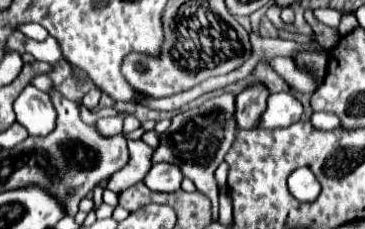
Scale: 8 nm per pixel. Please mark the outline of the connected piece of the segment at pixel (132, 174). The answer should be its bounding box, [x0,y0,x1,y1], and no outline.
[108,139,154,191]

